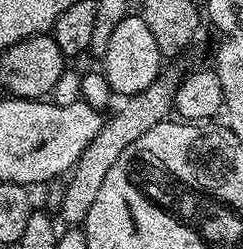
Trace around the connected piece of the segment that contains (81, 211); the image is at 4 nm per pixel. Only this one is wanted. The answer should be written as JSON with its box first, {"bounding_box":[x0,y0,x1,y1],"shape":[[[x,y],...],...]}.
{"bounding_box":[59,67,181,226],"shape":[[[164,67],[152,84],[145,86],[145,90],[141,90],[140,93],[126,97],[121,103],[123,105],[104,121],[103,129],[97,134],[97,138],[93,138],[93,142],[85,146],[81,158],[77,158],[75,167],[66,177],[67,189],[59,200],[60,221],[63,219],[67,226],[82,225],[89,214],[89,206],[93,206],[93,201],[101,191],[101,182],[105,182],[105,174],[113,170],[113,162],[121,158],[125,146],[137,142],[141,134],[153,130],[153,126],[157,126],[172,115],[175,106],[175,89],[178,88],[180,79],[181,72],[175,68]]]}

